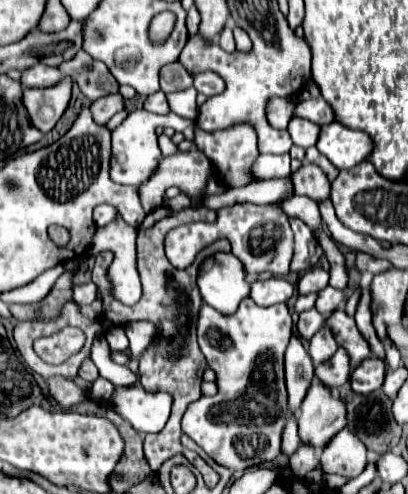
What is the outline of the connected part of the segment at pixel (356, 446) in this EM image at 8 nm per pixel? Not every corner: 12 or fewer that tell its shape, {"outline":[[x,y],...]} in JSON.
{"outline":[[349,426],[319,454],[327,474],[355,478],[365,470],[367,448]]}

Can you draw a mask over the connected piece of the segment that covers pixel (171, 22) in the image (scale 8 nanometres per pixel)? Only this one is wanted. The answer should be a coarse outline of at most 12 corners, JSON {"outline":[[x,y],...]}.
{"outline":[[157,14],[151,20],[149,38],[163,44],[173,32],[175,16]]}

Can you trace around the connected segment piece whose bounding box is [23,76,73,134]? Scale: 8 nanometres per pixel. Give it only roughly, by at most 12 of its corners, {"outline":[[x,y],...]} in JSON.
{"outline":[[71,78],[25,88],[31,122],[51,132],[71,100]]}

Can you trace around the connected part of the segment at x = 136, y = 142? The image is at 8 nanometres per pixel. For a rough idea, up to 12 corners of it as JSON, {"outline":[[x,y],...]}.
{"outline":[[133,110],[113,130],[111,180],[141,186],[163,158],[155,128],[187,118]]}

